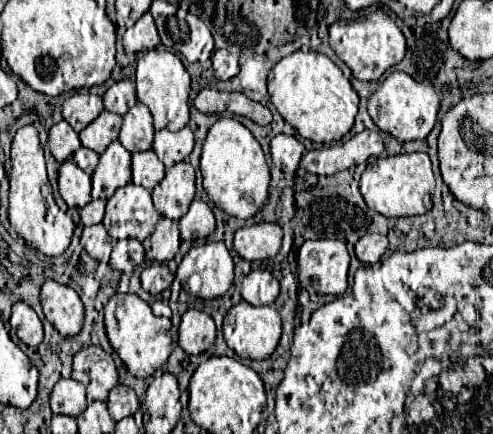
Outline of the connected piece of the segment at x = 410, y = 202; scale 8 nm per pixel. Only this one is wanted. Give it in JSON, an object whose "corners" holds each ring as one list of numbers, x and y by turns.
{"corners":[[426,153,392,155,384,159,378,157,374,163,368,163,366,171,362,173,360,193,370,209,382,213,388,219,426,213,426,201,434,193,434,173,430,157]]}

